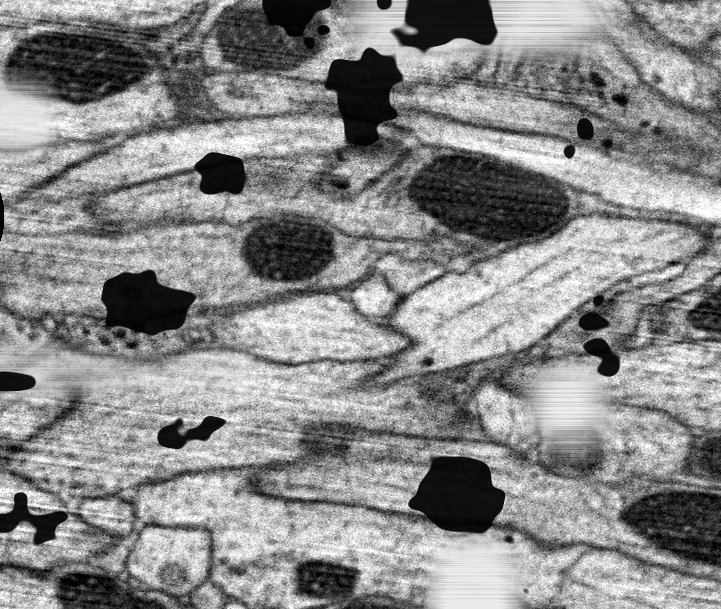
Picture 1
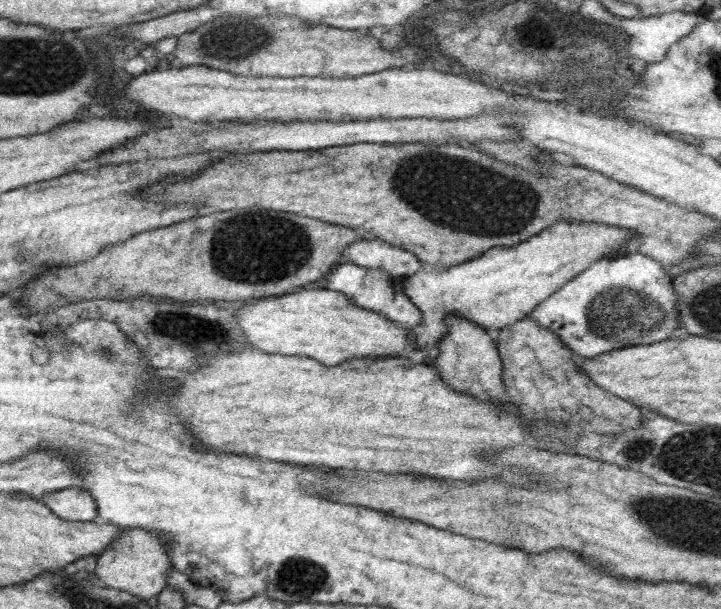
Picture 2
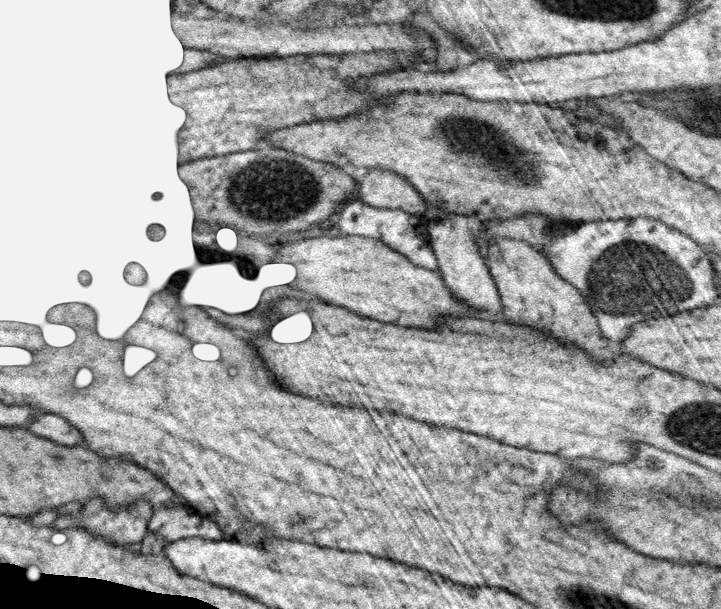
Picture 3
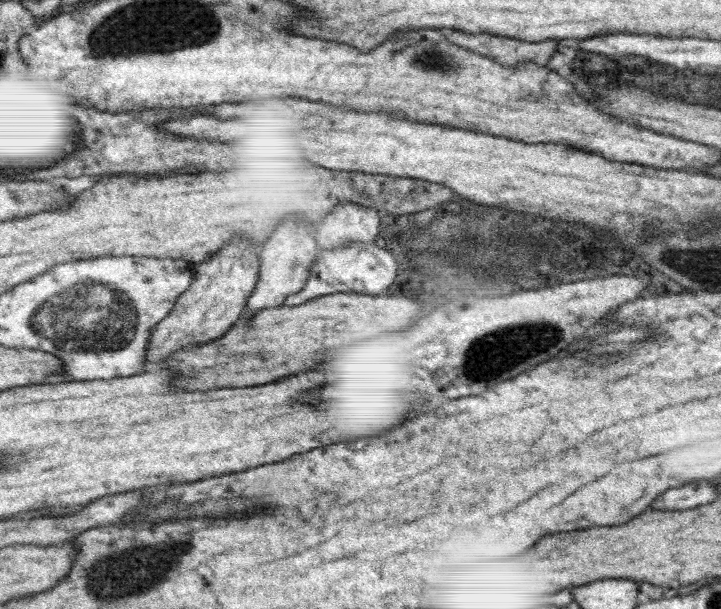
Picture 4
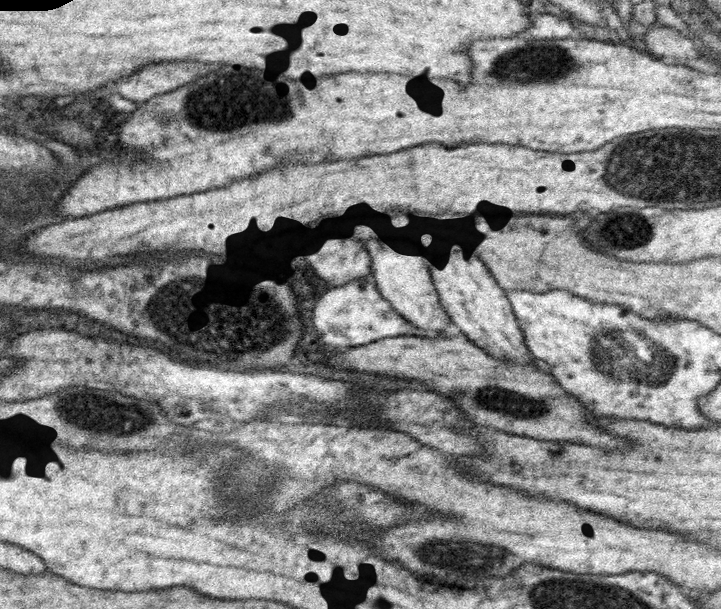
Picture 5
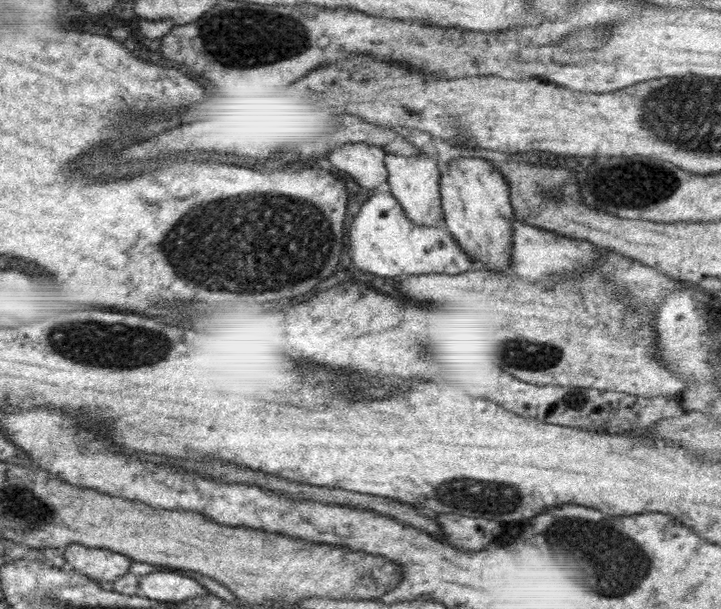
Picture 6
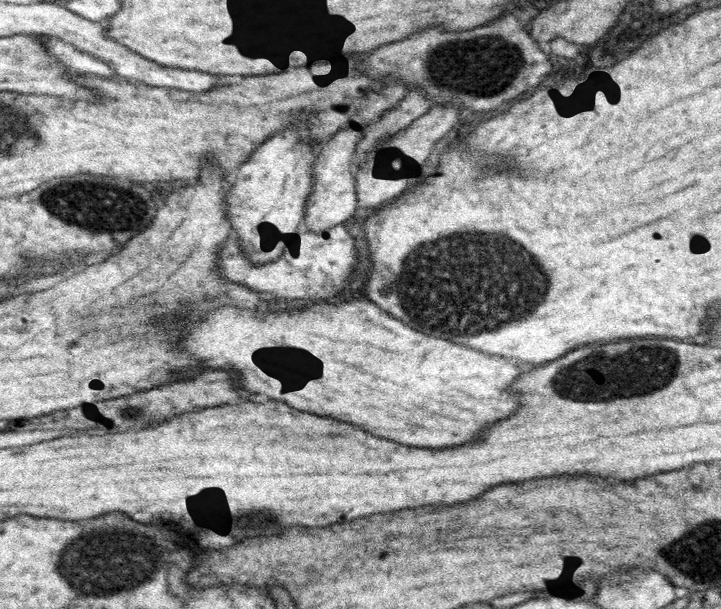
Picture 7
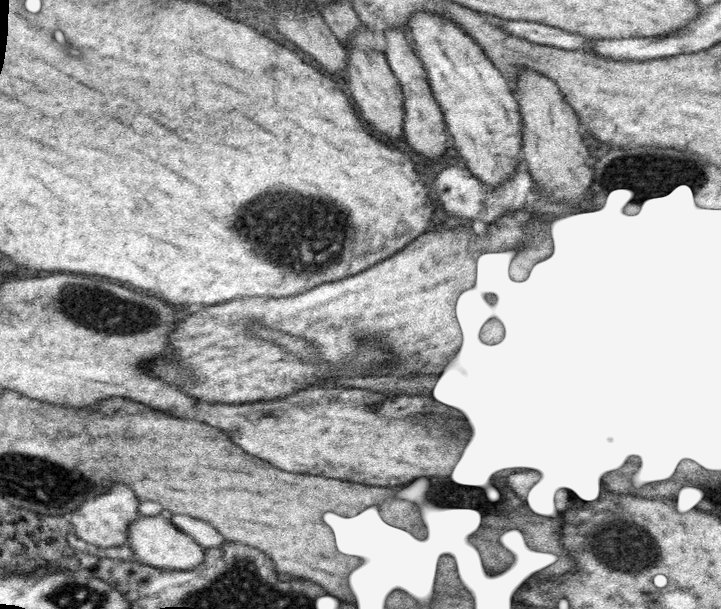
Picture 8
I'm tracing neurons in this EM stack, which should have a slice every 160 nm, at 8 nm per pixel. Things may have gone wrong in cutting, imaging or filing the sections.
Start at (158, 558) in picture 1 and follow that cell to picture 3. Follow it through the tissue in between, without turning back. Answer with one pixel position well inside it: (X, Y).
(124, 528)

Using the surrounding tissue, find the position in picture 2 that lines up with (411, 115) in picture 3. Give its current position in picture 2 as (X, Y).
(393, 165)

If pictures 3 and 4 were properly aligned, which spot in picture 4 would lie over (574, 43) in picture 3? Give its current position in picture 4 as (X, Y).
(169, 83)

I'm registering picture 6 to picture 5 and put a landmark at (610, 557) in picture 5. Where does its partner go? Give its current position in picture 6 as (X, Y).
(604, 499)

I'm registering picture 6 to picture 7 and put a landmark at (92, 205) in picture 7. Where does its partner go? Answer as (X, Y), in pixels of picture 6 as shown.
(629, 184)

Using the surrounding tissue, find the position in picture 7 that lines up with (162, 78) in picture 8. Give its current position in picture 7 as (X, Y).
(595, 144)

